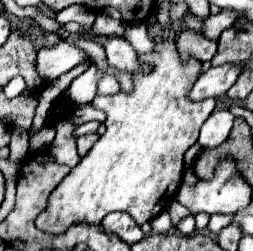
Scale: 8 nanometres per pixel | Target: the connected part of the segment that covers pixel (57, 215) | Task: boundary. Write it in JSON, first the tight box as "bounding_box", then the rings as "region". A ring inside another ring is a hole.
{"bounding_box":[36,16,216,234],"region":[[[190,16],[180,24],[178,32],[164,32],[162,38],[156,42],[156,52],[148,52],[148,56],[138,54],[138,60],[152,66],[152,72],[134,74],[134,86],[130,92],[118,92],[114,96],[96,96],[92,106],[106,112],[106,132],[100,136],[100,140],[94,144],[94,148],[88,152],[88,156],[82,158],[82,162],[72,168],[72,172],[60,182],[60,186],[52,192],[52,198],[48,202],[48,208],[36,218],[36,226],[42,232],[62,234],[76,222],[88,222],[88,224],[100,224],[100,220],[114,212],[128,212],[138,224],[144,224],[156,216],[156,204],[162,200],[162,196],[172,186],[172,192],[178,190],[184,174],[184,154],[186,150],[196,144],[200,126],[206,122],[206,118],[212,114],[216,100],[206,98],[200,102],[188,100],[188,88],[198,80],[202,74],[202,62],[196,58],[190,58],[188,62],[182,62],[180,52],[176,48],[178,34],[182,30],[192,30],[202,34],[204,20],[198,16]]]}

